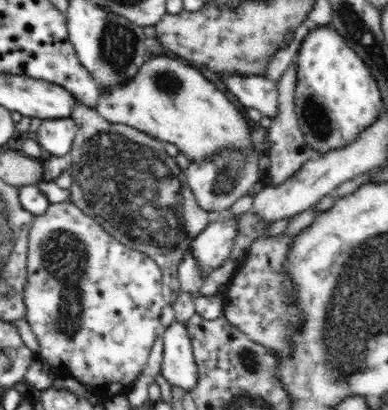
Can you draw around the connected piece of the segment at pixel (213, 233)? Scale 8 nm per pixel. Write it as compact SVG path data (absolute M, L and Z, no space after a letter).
M225 218L210 222L193 240L190 252L203 267L203 280L225 260L229 260L233 242L237 236L237 219Z

